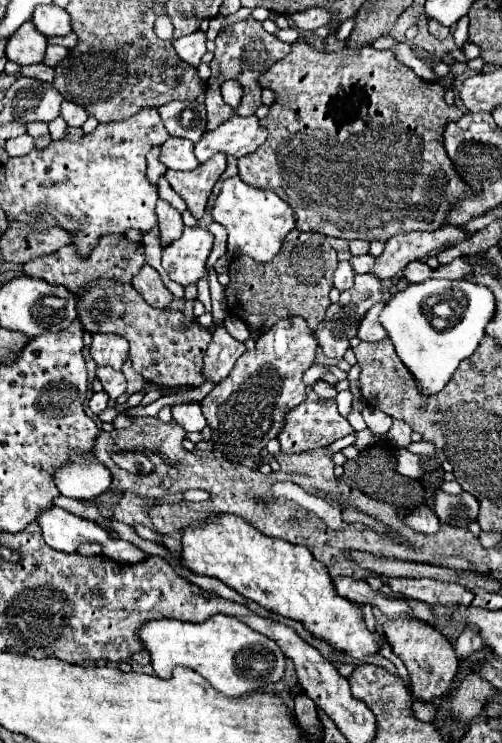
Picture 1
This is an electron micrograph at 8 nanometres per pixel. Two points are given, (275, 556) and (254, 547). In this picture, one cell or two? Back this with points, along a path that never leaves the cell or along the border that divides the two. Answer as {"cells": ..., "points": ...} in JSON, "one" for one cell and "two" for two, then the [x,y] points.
{"cells":"one","points":[[265,554]]}

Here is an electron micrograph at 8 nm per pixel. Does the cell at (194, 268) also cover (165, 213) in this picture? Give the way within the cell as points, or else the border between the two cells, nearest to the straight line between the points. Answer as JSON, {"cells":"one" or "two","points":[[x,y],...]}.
{"cells":"two","points":[[164,249],[172,244],[172,242],[180,239],[185,227]]}

